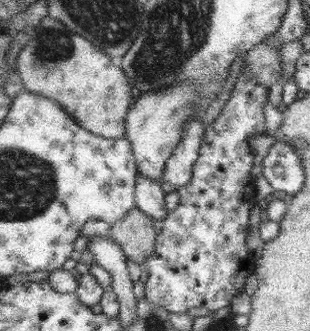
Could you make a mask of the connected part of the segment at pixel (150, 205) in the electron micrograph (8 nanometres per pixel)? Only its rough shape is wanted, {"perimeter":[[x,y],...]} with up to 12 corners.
{"perimeter":[[140,173],[138,206],[153,220],[165,220],[164,184]]}

